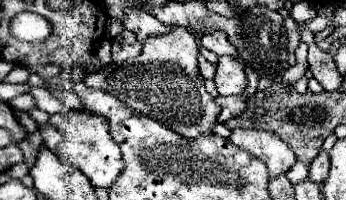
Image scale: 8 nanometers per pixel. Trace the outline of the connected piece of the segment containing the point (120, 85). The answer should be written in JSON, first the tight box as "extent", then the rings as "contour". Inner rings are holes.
{"extent":[82,27,220,139],"contour":[[[174,27],[168,35],[148,37],[144,49],[138,57],[128,59],[128,63],[108,65],[102,71],[88,73],[82,81],[86,87],[100,87],[126,107],[140,111],[164,127],[176,131],[186,139],[210,133],[220,115],[220,105],[214,103],[214,97],[204,89],[204,77],[198,69],[198,43],[196,35],[188,33],[184,27]]]}

